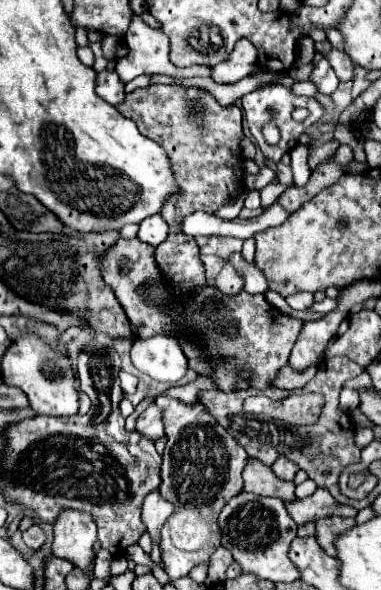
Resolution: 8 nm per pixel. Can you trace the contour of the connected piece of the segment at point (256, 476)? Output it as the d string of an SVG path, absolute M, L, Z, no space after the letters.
M248 457L242 477L244 477L244 491L278 497L278 499L294 497L294 487L296 487L294 481L278 479L270 467L266 467L262 461L258 461L254 457Z

